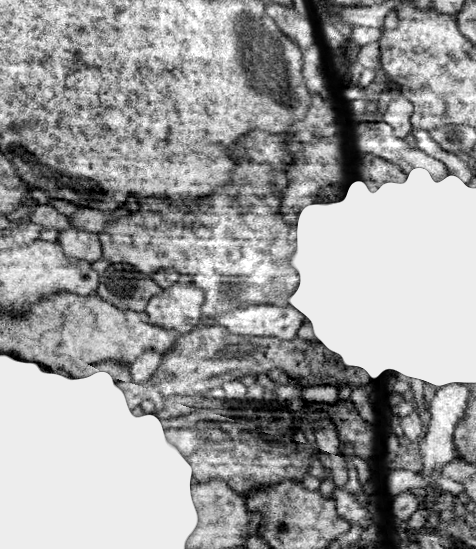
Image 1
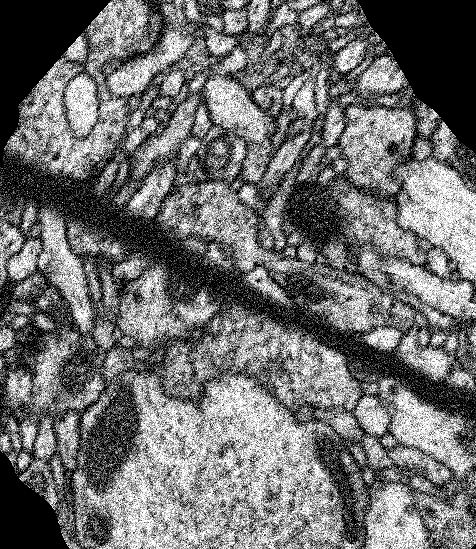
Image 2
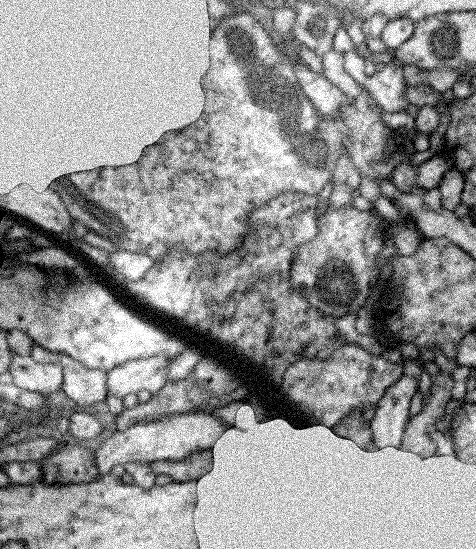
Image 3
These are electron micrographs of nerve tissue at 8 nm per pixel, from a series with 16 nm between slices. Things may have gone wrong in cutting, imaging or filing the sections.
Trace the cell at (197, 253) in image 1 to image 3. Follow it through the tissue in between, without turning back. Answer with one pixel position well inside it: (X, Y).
(242, 305)

